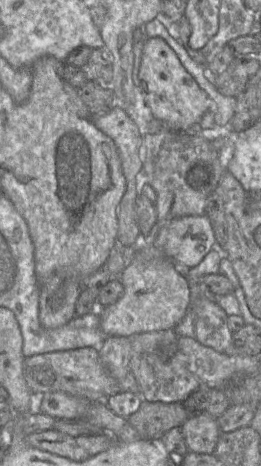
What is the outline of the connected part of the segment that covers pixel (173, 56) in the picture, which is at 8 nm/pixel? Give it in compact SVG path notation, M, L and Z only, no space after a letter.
M160 37L146 38L143 45L142 55L141 55L138 79L139 79L140 85L137 86L137 88L141 90L144 101L149 106L153 117L155 119L162 121L166 125L166 127L170 130L187 131L187 130L191 130L192 127L198 127L199 121L202 118L203 114L210 109L210 99L207 93L198 85L194 77L185 69L185 67L180 62L175 51L168 45L168 43L164 39Z

